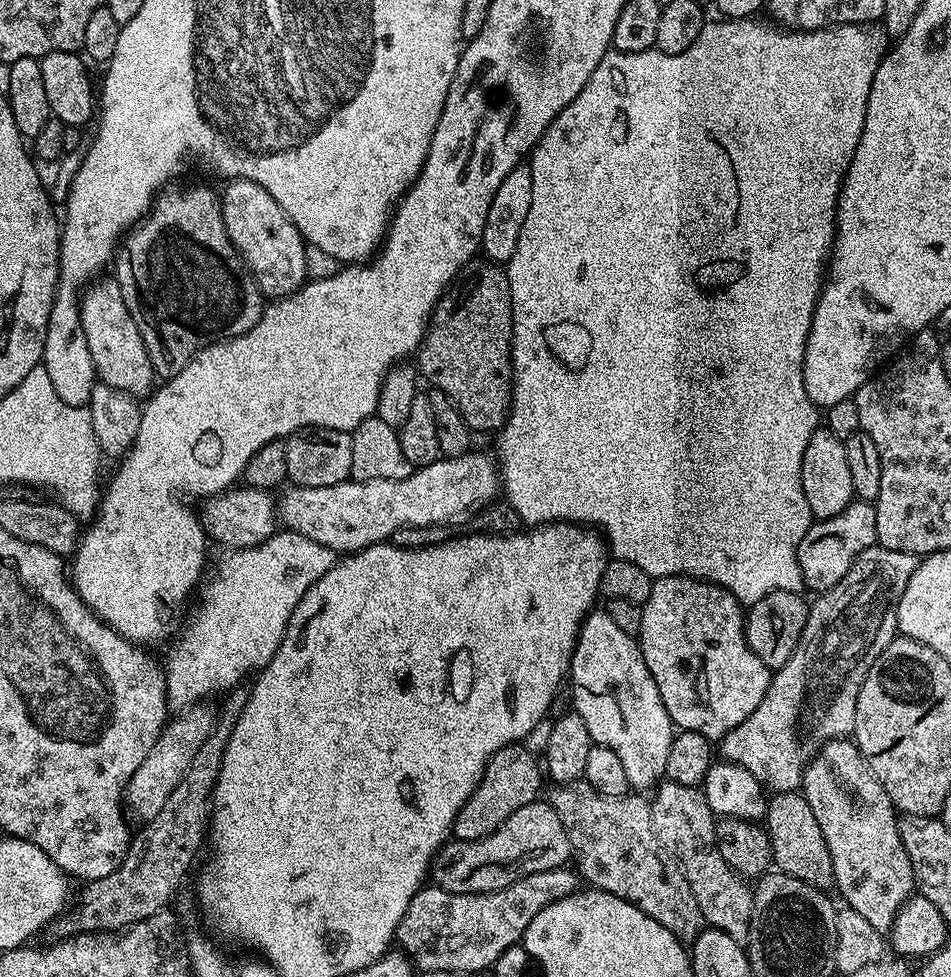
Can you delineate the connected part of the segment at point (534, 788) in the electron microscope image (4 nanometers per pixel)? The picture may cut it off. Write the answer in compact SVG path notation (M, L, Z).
M523 743L507 744L488 759L486 770L470 798L462 806L458 818L452 827L452 836L457 840L477 840L486 838L514 810L522 810L522 806L537 803L540 792L540 776L542 780L542 764L530 751L524 748Z

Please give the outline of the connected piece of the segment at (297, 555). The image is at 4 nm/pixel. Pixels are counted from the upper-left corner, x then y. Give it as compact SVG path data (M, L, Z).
M277 530L269 540L263 540L256 548L234 548L225 551L224 554L225 556L216 564L216 573L214 573L212 577L209 575L207 579L203 581L202 587L199 589L198 597L200 596L200 605L193 610L192 621L189 622L188 628L182 629L183 627L181 627L179 629L179 632L181 631L180 637L178 637L179 632L175 637L175 640L177 639L176 649L172 652L172 661L166 664L169 709L187 710L191 708L192 705L199 705L201 702L207 701L207 696L212 696L215 692L221 692L221 694L227 693L229 690L235 689L237 685L239 685L236 683L238 683L243 676L248 675L250 672L252 672L251 674L259 673L261 668L267 666L270 662L270 658L274 658L274 654L286 634L286 626L290 622L290 618L294 614L298 602L302 602L306 590L310 590L310 586L314 586L314 582L318 582L318 578L322 578L322 574L326 574L326 570L333 568L338 559L337 553L330 551L326 546L322 546L302 534L289 532L287 530Z

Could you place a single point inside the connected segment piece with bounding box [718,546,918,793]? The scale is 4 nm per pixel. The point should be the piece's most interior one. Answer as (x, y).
(813, 699)

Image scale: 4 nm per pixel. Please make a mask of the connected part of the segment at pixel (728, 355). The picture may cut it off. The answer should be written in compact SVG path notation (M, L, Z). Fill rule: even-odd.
M760 18L715 19L709 19L704 23L702 34L698 34L698 38L694 38L692 45L682 50L682 54L666 54L658 51L656 47L648 48L644 52L608 51L598 62L598 66L594 66L594 74L590 74L578 98L574 98L570 106L566 106L557 114L554 122L550 122L550 126L532 149L530 167L534 194L530 198L530 214L526 214L526 222L522 222L518 246L514 246L514 254L506 265L512 299L512 404L508 407L507 420L498 429L498 435L495 437L497 440L494 459L498 465L503 495L508 495L505 496L506 502L525 525L539 526L563 522L602 529L606 547L615 559L634 562L634 566L646 570L646 574L653 578L692 576L695 580L705 580L708 584L725 588L741 605L751 606L754 602L766 598L766 594L778 590L799 593L805 591L796 551L806 530L814 522L814 517L806 502L806 494L802 494L802 454L806 454L806 442L810 442L810 434L814 434L817 428L821 427L822 412L806 394L802 378L804 354L820 289L823 288L826 279L826 265L836 238L836 203L840 200L840 186L854 158L854 150L858 150L862 126L866 122L866 106L874 74L890 47L890 37L883 27L863 24L837 24L835 28L798 32L785 30L772 22L763 24Z

